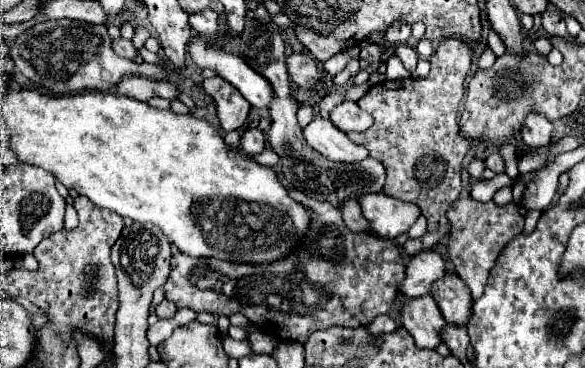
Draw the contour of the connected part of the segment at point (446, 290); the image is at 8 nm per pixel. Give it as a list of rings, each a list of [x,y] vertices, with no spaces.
[[[446,273],[442,279],[434,281],[432,297],[436,299],[448,323],[456,323],[456,325],[468,323],[472,297],[468,295],[468,287],[458,279],[456,273]]]

